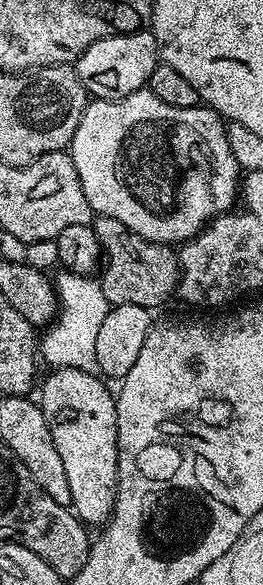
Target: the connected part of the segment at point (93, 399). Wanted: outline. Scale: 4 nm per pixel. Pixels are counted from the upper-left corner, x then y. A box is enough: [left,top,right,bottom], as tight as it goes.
[38,367,118,529]

